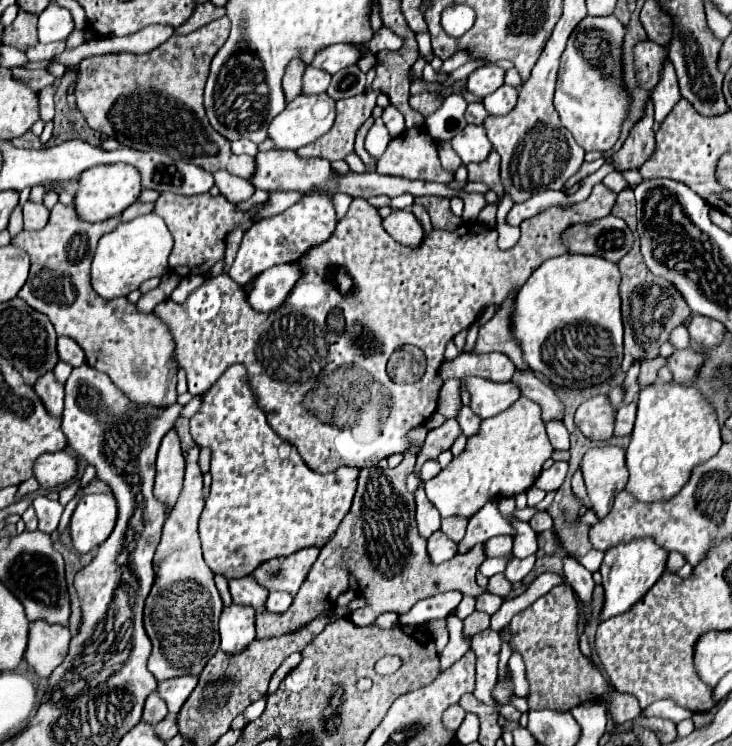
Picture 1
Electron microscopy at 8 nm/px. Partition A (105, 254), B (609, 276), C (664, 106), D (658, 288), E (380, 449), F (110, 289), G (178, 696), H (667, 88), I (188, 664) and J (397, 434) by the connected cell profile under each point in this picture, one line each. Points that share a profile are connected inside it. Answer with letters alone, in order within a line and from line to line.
A F
B
C H
D
E J
G
I

